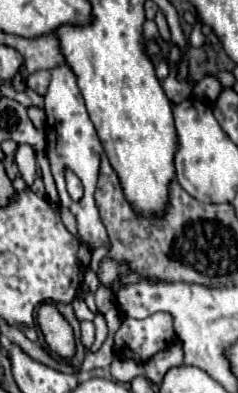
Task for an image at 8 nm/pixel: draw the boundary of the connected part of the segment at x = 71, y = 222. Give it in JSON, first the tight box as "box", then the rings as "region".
{"box":[58,202,76,236],"region":[[[58,202],[58,214],[60,214],[64,226],[76,236],[76,220],[74,220],[74,214],[66,206],[62,206],[62,202]]]}

